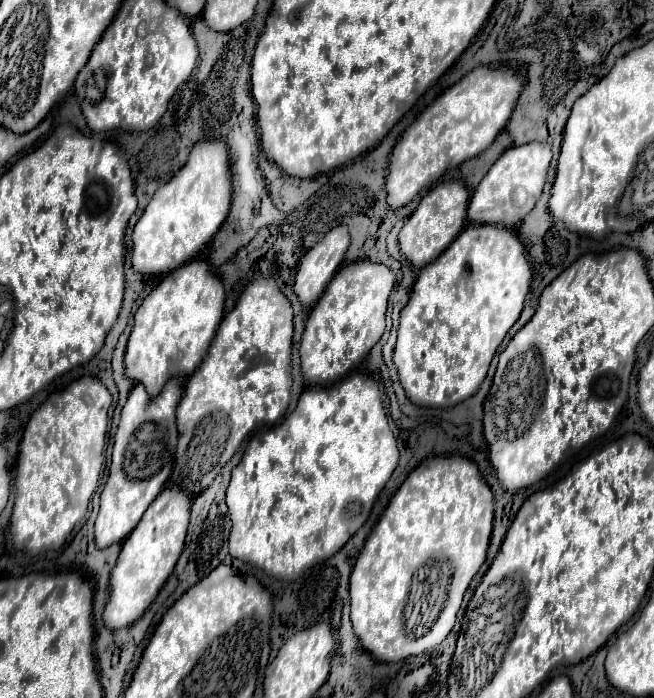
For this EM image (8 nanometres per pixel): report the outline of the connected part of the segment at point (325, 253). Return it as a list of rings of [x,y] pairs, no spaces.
[[[334,227],[324,235],[324,239],[312,247],[300,261],[294,293],[302,305],[314,305],[324,293],[326,285],[344,261],[344,253],[350,245],[348,227]]]

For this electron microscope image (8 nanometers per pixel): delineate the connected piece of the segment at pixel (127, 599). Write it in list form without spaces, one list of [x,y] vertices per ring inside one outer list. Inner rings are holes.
[[[166,487],[154,499],[152,507],[148,507],[144,519],[140,519],[132,535],[128,535],[128,539],[124,541],[118,563],[110,577],[110,601],[104,611],[104,623],[110,629],[128,627],[138,617],[142,617],[142,613],[148,609],[148,605],[154,601],[154,597],[174,571],[174,565],[184,549],[190,507],[192,499],[184,495],[184,491],[176,487]]]

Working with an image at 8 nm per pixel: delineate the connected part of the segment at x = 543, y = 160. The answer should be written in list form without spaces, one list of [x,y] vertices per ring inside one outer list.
[[[526,143],[510,147],[484,175],[468,205],[468,219],[472,223],[494,223],[504,227],[516,227],[536,205],[542,195],[552,151],[548,143]]]

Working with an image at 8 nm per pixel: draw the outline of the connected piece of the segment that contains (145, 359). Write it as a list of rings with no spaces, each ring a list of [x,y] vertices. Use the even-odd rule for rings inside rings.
[[[196,259],[196,261],[186,263],[180,269],[172,271],[142,301],[142,305],[138,307],[138,311],[134,315],[134,327],[132,327],[128,347],[126,347],[126,357],[124,357],[126,375],[132,381],[142,383],[150,397],[156,397],[170,377],[190,377],[196,371],[196,367],[200,365],[200,361],[204,359],[204,355],[208,353],[208,347],[214,339],[214,333],[216,333],[222,317],[224,317],[224,287],[222,287],[222,281],[210,271],[206,261]]]

